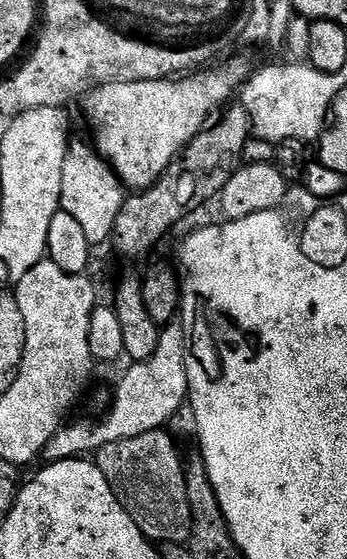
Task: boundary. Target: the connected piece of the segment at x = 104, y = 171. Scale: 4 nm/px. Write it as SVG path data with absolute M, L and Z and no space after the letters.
M70 139L67 158L63 162L63 190L61 211L71 214L87 234L87 242L94 246L108 241L113 234L115 218L123 206L127 192L113 167L101 157L92 143Z

